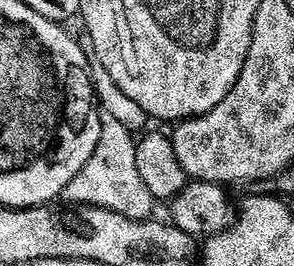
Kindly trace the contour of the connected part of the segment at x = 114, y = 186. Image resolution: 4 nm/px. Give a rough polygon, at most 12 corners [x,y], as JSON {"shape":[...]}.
{"shape":[[101,114],[100,141],[63,198],[149,220],[135,136]]}

